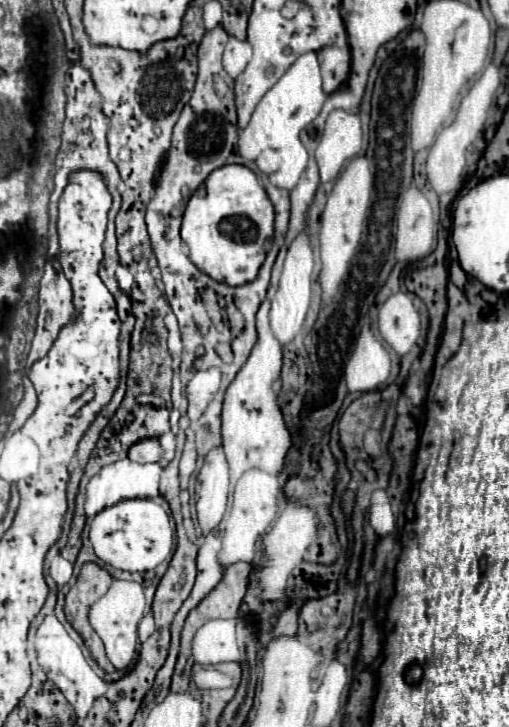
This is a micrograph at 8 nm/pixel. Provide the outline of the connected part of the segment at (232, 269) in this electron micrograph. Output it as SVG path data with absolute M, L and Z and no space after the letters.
M224 165L204 181L206 193L198 189L184 211L182 241L190 249L192 263L216 281L244 285L254 281L266 259L266 241L274 235L274 207L252 169Z

